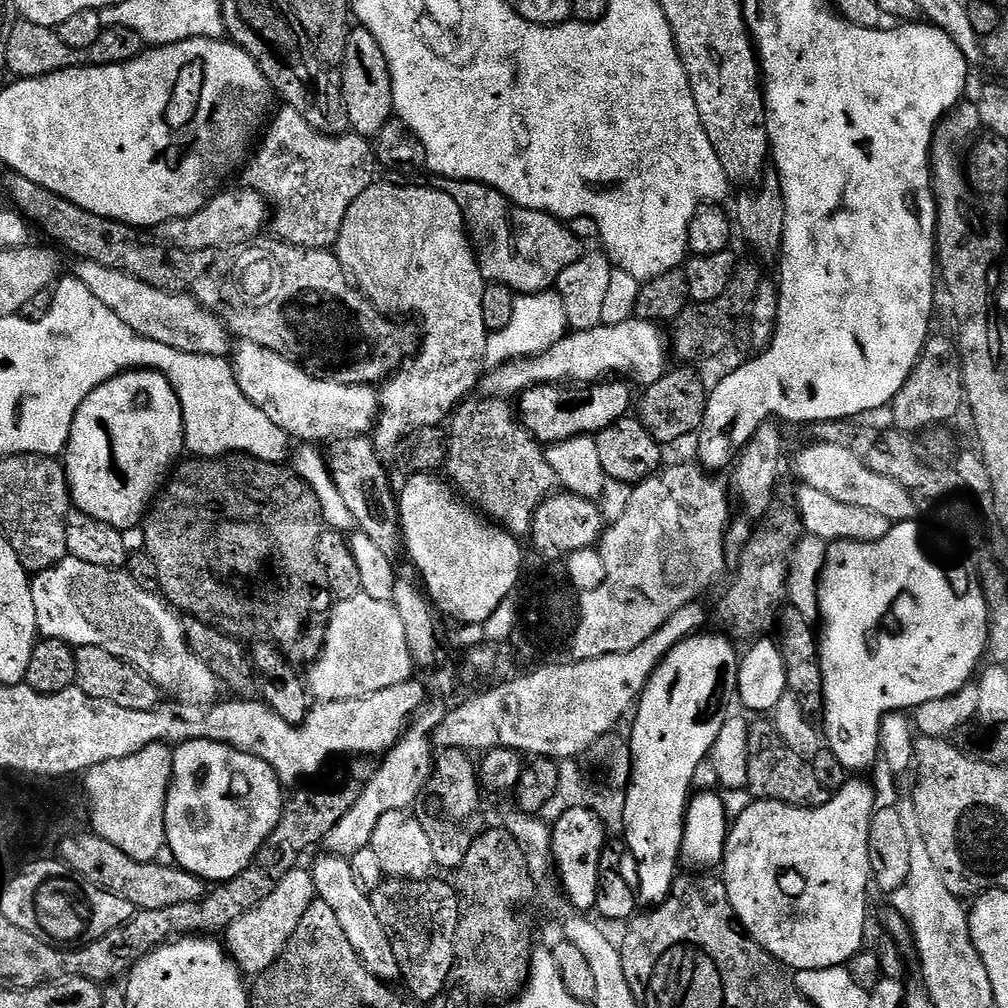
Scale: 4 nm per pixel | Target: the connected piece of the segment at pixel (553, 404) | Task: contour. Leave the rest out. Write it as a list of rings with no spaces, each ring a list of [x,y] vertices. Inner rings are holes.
[[[620,378],[597,382],[591,386],[540,384],[537,388],[527,388],[520,393],[518,419],[525,431],[541,446],[557,444],[575,436],[595,436],[606,430],[606,426],[629,415],[628,403],[632,400],[632,392],[627,386],[629,387]]]

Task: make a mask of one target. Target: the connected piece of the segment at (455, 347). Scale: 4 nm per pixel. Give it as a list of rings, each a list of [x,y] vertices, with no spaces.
[[[376,182],[369,183],[368,188],[366,190],[362,190],[362,194],[358,194],[358,198],[354,198],[354,202],[350,202],[350,206],[346,210],[346,214],[344,215],[344,220],[340,224],[340,232],[337,233],[336,239],[334,241],[334,255],[337,260],[340,262],[340,267],[344,270],[345,273],[350,277],[351,283],[355,285],[357,289],[362,293],[363,299],[367,301],[371,307],[375,308],[377,312],[381,314],[391,314],[390,312],[393,312],[394,315],[400,316],[403,314],[403,312],[413,312],[414,315],[420,316],[420,320],[422,323],[424,323],[424,341],[421,342],[420,344],[420,353],[417,354],[416,360],[412,360],[403,365],[397,371],[395,374],[391,375],[388,377],[387,380],[383,381],[382,387],[384,388],[381,390],[379,389],[378,392],[378,423],[375,425],[374,428],[374,436],[377,441],[384,440],[387,438],[387,436],[392,436],[391,438],[396,438],[401,435],[405,431],[406,426],[409,429],[414,429],[414,428],[434,428],[440,425],[443,425],[445,421],[451,417],[454,409],[469,395],[468,392],[471,390],[471,388],[475,389],[478,384],[478,375],[476,376],[476,371],[481,371],[482,368],[482,351],[484,348],[484,341],[486,339],[486,329],[484,326],[484,323],[482,322],[482,294],[484,293],[485,287],[486,287],[486,281],[483,276],[480,275],[480,268],[476,265],[476,254],[472,250],[471,243],[468,239],[468,234],[467,231],[464,227],[464,220],[460,216],[460,211],[458,210],[458,206],[454,202],[452,198],[450,198],[447,194],[444,192],[439,192],[437,188],[434,186],[428,186],[428,188],[399,188],[398,185],[396,184],[376,184]]]

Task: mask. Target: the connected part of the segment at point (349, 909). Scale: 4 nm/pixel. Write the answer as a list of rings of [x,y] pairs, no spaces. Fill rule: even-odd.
[[[324,854],[316,865],[311,865],[310,871],[317,897],[334,912],[334,918],[338,920],[338,926],[346,942],[364,965],[364,970],[381,982],[392,982],[392,979],[395,981],[400,971],[396,965],[394,952],[390,950],[389,942],[374,918],[371,899],[355,885],[348,860],[342,856]]]

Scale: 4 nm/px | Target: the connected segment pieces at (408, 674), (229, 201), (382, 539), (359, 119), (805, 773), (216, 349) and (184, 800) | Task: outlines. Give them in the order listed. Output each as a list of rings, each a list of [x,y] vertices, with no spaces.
[[[359,594],[352,598],[345,600],[337,600],[332,604],[332,613],[327,613],[326,627],[324,628],[324,645],[320,649],[319,655],[315,660],[307,665],[308,668],[308,684],[306,680],[306,688],[310,693],[311,699],[316,702],[323,702],[325,700],[353,700],[354,698],[362,698],[366,694],[378,694],[378,690],[386,690],[390,686],[398,686],[399,684],[407,684],[413,677],[412,666],[414,666],[414,659],[409,649],[407,648],[406,634],[403,632],[402,618],[396,609],[392,607],[387,600],[375,600],[369,596]]]
[[[243,190],[244,192],[224,192],[221,196],[213,195],[207,204],[202,206],[202,210],[198,210],[194,214],[190,214],[186,218],[174,218],[170,222],[161,224],[158,229],[159,239],[165,245],[173,248],[181,248],[182,250],[222,250],[223,248],[239,248],[247,245],[260,232],[260,227],[265,227],[266,221],[269,219],[270,210],[266,202],[259,193],[251,190]]]
[[[358,436],[337,438],[327,445],[326,461],[328,471],[340,495],[340,503],[345,513],[356,523],[359,531],[365,532],[389,558],[395,557],[396,543],[401,543],[398,531],[400,518],[397,515],[397,497],[388,493],[384,480],[380,477],[380,468],[372,450],[373,441]]]
[[[358,30],[352,44],[348,44],[348,56],[344,56],[344,80],[338,85],[340,100],[344,103],[344,116],[353,133],[365,138],[375,138],[390,122],[392,110],[392,84],[388,80],[388,68],[372,36]]]
[[[767,727],[748,729],[748,782],[747,791],[753,792],[756,800],[773,800],[783,804],[793,804],[795,808],[815,808],[817,804],[825,804],[830,795],[816,781],[811,772],[809,761],[786,747],[781,740]]]
[[[82,260],[75,266],[77,267],[74,272],[75,279],[80,280],[82,286],[86,286],[86,290],[90,290],[90,294],[94,294],[94,298],[98,298],[102,306],[106,306],[106,310],[116,314],[122,322],[126,322],[126,326],[130,326],[130,330],[134,330],[140,336],[154,338],[154,342],[162,342],[165,346],[172,346],[174,350],[199,356],[224,356],[227,353],[228,340],[230,341],[228,329],[211,312],[205,311],[200,304],[197,304],[191,296],[163,292],[154,286],[146,286],[146,282],[138,282],[138,278],[130,274],[106,266],[98,266],[98,262]]]
[[[188,740],[175,745],[172,752],[172,780],[164,802],[164,838],[167,851],[179,867],[205,882],[233,880],[246,870],[256,852],[266,842],[270,830],[284,809],[285,797],[280,796],[282,785],[271,768],[257,756],[240,752],[228,744],[213,740]]]

